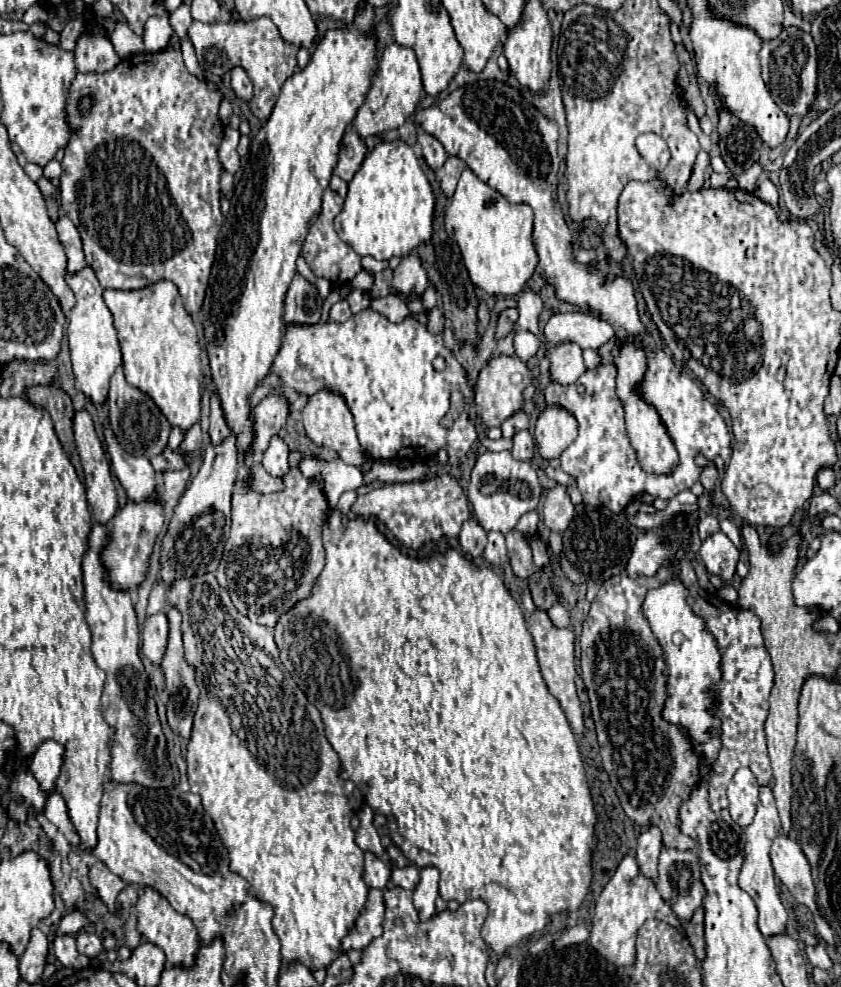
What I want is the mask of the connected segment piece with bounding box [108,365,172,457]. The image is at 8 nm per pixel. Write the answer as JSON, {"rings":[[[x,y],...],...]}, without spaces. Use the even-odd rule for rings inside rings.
{"rings":[[[122,365],[116,369],[116,373],[110,381],[108,405],[110,405],[112,431],[118,439],[118,443],[122,443],[124,451],[130,451],[130,455],[154,457],[154,455],[160,453],[162,447],[168,445],[168,435],[170,435],[170,429],[172,429],[168,419],[164,417],[164,413],[154,405],[154,401],[146,393],[142,393],[140,389],[126,383]]]}

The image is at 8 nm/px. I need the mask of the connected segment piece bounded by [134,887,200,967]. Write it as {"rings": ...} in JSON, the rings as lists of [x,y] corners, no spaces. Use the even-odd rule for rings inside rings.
{"rings":[[[144,887],[144,893],[138,897],[136,901],[136,917],[138,917],[138,931],[144,935],[144,939],[148,939],[150,943],[158,945],[164,953],[166,953],[166,965],[174,967],[174,965],[190,965],[194,963],[194,955],[198,953],[198,933],[194,923],[174,911],[174,907],[154,889],[154,887]]]}

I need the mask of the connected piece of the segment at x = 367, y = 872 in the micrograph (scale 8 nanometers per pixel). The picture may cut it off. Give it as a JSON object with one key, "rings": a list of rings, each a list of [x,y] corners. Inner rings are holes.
{"rings":[[[366,853],[364,859],[364,883],[368,887],[386,889],[386,883],[390,879],[390,869],[372,853]]]}

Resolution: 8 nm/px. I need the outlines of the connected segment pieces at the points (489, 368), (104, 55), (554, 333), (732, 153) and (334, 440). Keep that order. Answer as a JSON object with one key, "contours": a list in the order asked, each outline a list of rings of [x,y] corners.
{"contours":[[[[500,355],[500,357],[490,359],[486,363],[486,367],[480,371],[478,381],[476,381],[476,389],[474,389],[476,391],[474,401],[476,401],[482,423],[486,427],[500,427],[506,417],[520,411],[524,405],[522,391],[528,383],[530,383],[530,371],[522,359],[508,357],[508,355]]],[[[84,31],[76,43],[76,69],[78,71],[110,71],[120,63],[110,39]]],[[[584,311],[556,313],[548,319],[544,327],[544,337],[550,345],[572,341],[578,343],[582,349],[598,349],[614,337],[614,327]]],[[[720,111],[718,133],[722,145],[722,159],[726,161],[728,169],[734,173],[732,179],[726,183],[726,187],[736,187],[736,177],[758,161],[762,139],[758,137],[752,125],[742,123],[730,111]]],[[[320,389],[318,393],[310,395],[308,397],[308,403],[302,411],[302,421],[304,421],[304,429],[306,429],[306,435],[316,443],[316,445],[322,445],[322,447],[328,447],[328,449],[336,449],[340,459],[348,465],[354,465],[358,467],[358,463],[362,463],[362,447],[358,443],[358,437],[356,437],[356,429],[354,429],[354,417],[344,401],[344,397],[340,393],[334,393],[330,389]]]]}

